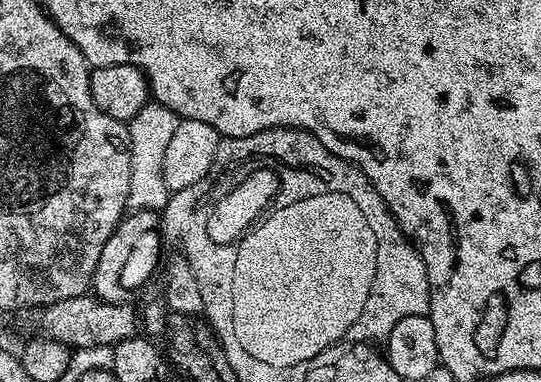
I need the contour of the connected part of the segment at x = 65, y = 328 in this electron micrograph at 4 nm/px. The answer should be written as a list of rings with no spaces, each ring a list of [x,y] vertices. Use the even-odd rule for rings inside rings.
[[[92,293],[79,297],[67,297],[67,301],[55,301],[55,305],[40,312],[41,327],[46,336],[60,343],[66,343],[70,349],[78,347],[108,347],[120,339],[136,336],[139,331],[139,315],[132,311],[129,303],[104,303]]]

